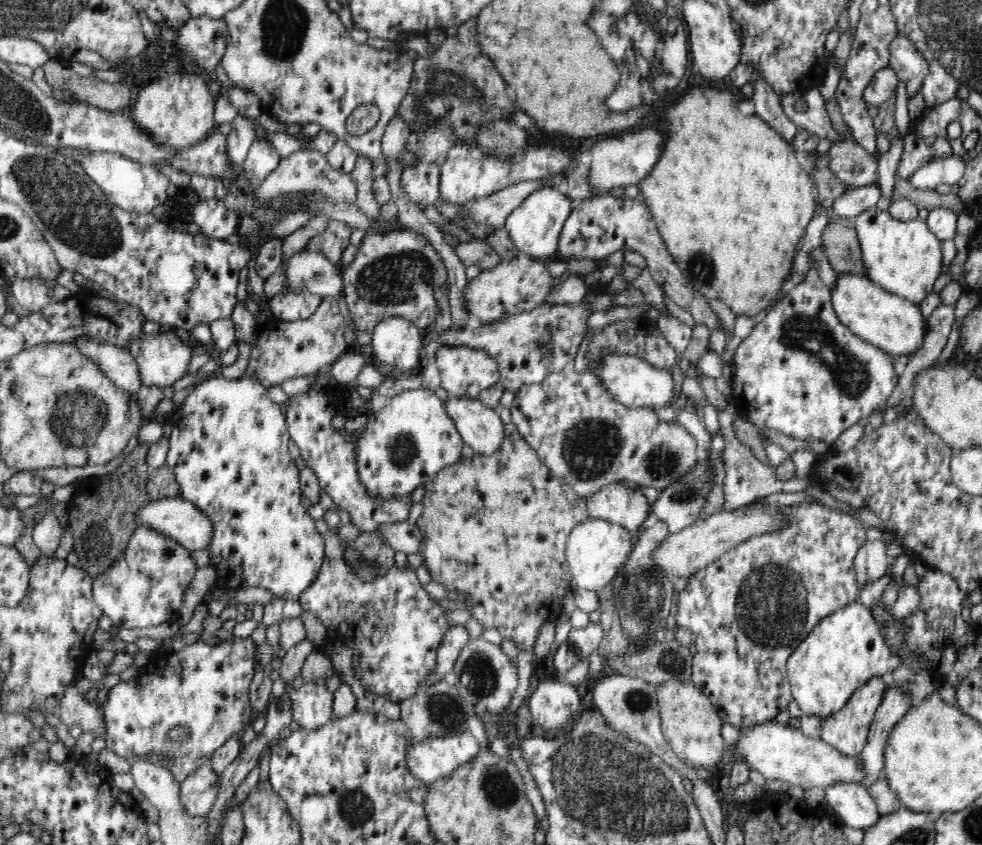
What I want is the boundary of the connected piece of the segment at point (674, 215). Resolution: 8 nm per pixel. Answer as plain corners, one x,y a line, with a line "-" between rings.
698,86
688,92
690,100
684,100
684,104
678,104
674,110
674,120
682,120
682,136
674,136
674,140
664,142
662,152
659,152
658,161
651,169
648,176
643,177
639,182
640,195
643,202
650,209
654,222
658,227
658,232
662,235
662,240
667,250
672,255
676,266
684,275
684,278
692,286
703,294
706,299
714,298
721,300
737,316
749,316
750,318
759,317
763,313
773,308
782,300
782,286
786,278
790,276
790,268
793,268
794,256
800,250
802,238
806,232
808,222
814,216
817,205
816,189
808,170
800,167
800,162
796,160
796,151
792,144
782,138
767,122
764,122
758,115
744,116
736,108
738,102
730,92
720,92
708,86

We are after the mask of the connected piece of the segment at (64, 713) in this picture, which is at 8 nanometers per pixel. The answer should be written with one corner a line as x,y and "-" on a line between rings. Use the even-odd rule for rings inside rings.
68,686
60,700
57,714
60,721
68,727
80,726
95,738
107,736
102,707
98,707
94,701
86,703
76,686

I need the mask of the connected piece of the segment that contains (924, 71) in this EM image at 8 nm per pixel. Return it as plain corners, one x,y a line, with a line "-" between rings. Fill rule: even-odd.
896,34
889,47
889,66
896,71
899,80
906,84
907,98
916,96
929,73
929,64
908,38

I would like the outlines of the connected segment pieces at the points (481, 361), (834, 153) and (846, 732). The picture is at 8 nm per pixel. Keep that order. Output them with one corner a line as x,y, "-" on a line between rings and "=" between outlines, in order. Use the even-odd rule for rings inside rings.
441,346
435,354
435,363
441,378
441,388
450,396
477,399
483,391
488,391
498,384
500,373
497,362
484,351
464,346
=
842,137
831,144
828,167
850,188
877,185
879,182
877,161
854,139
=
874,677
859,686
844,705
842,710
832,716
822,719
821,739
848,757
858,757
866,746
867,738
876,716
877,708
881,706
888,688
886,678

